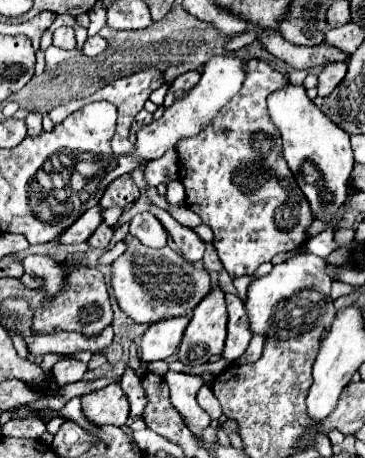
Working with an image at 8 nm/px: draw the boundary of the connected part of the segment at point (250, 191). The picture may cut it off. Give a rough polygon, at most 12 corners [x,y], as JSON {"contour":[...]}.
{"contour":[[241,90],[179,142],[187,206],[231,278],[305,242],[313,214],[267,96]]}

